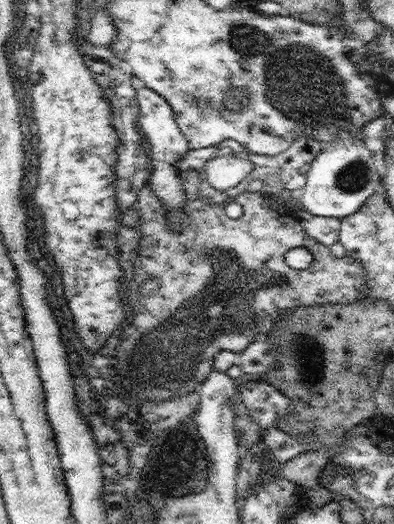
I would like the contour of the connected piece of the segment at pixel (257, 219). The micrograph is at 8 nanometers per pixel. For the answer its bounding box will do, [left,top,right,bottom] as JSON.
[114,168,368,402]

